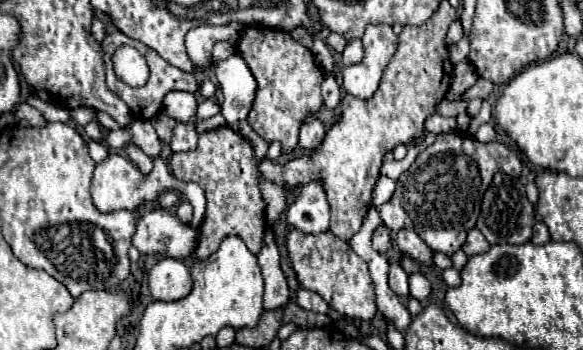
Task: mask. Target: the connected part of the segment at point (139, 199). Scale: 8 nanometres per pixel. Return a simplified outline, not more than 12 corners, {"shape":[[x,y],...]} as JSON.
{"shape":[[113,152],[95,164],[91,196],[103,212],[135,212],[171,190],[161,158],[141,174]]}

